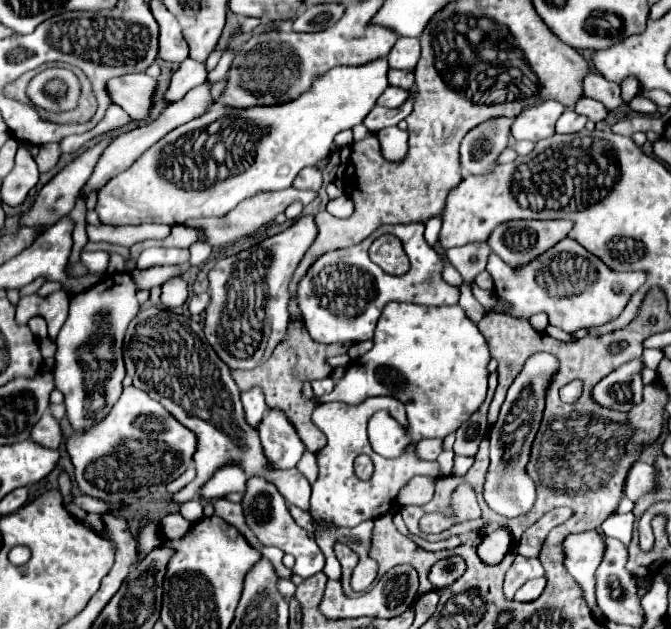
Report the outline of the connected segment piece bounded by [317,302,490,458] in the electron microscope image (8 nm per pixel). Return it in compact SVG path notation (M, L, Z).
M388 302L374 334L374 346L362 358L354 360L344 378L330 394L324 394L319 403L344 402L360 404L370 396L394 396L404 402L408 414L408 428L403 428L388 412L376 412L368 424L368 438L374 452L386 458L398 458L410 444L424 438L446 438L456 432L484 402L488 388L490 352L478 326L466 318L464 310L456 306L418 306L404 302Z

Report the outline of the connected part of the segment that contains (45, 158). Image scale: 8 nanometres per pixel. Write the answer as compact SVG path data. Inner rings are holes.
M46 144L46 146L40 148L36 164L38 164L40 172L48 172L56 166L58 158L60 158L60 146L58 144Z

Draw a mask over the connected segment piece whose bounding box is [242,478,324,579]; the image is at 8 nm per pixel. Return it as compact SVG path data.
M248 478L248 490L244 494L242 508L244 508L244 516L246 516L248 526L254 530L254 534L258 536L258 540L262 544L276 546L282 552L292 554L296 558L292 574L298 574L303 579L307 579L324 568L324 556L322 556L320 548L316 546L314 536L312 534L308 536L308 532L294 522L294 518L288 512L286 500L280 496L280 492L276 490L274 484L268 484L264 478Z

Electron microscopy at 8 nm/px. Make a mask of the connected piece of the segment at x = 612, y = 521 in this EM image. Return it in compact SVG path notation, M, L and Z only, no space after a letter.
M610 514L604 522L602 522L602 532L610 538L622 540L624 544L630 544L632 540L632 522L634 522L634 514Z

